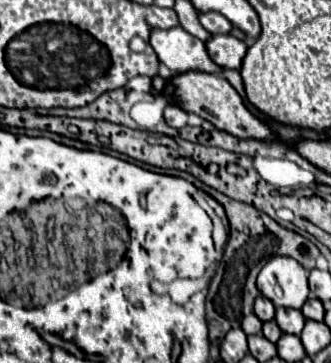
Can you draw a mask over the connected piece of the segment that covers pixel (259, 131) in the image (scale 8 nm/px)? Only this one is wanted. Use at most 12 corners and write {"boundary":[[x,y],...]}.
{"boundary":[[221,74],[171,80],[175,102],[243,140],[277,140]]}

